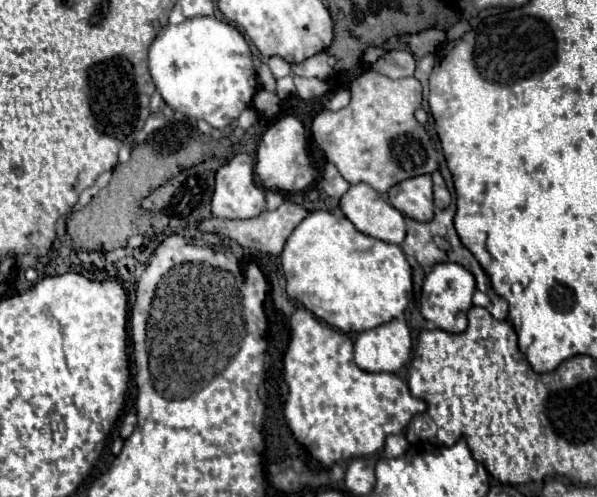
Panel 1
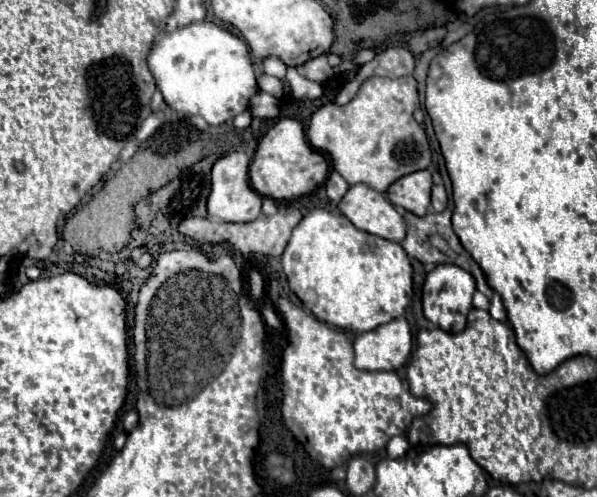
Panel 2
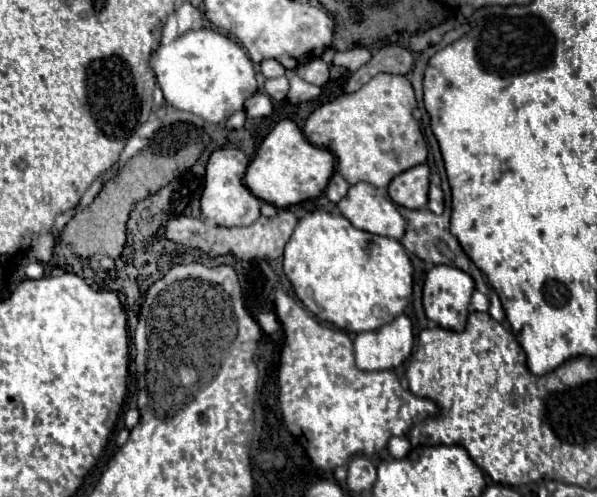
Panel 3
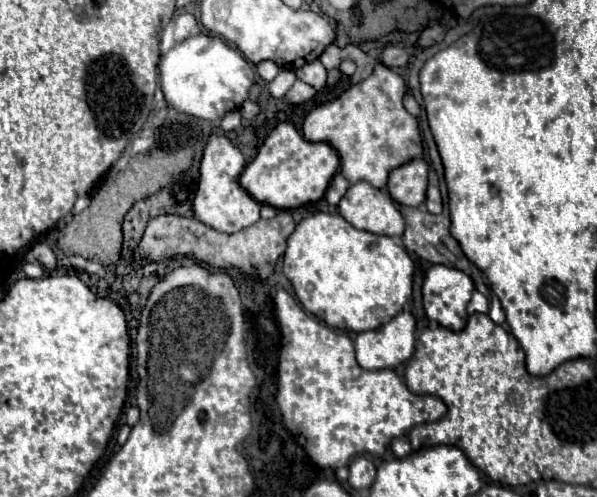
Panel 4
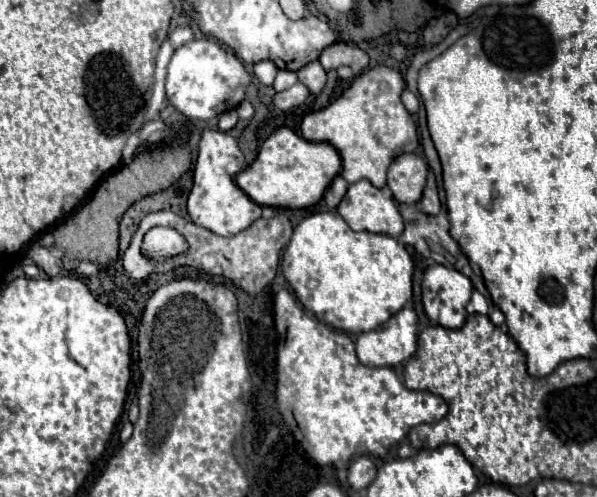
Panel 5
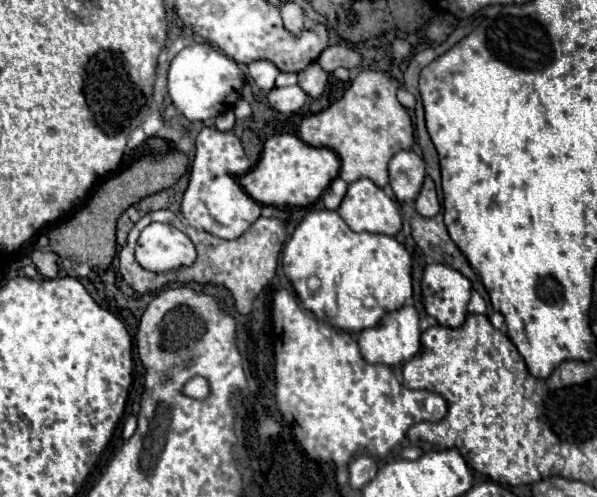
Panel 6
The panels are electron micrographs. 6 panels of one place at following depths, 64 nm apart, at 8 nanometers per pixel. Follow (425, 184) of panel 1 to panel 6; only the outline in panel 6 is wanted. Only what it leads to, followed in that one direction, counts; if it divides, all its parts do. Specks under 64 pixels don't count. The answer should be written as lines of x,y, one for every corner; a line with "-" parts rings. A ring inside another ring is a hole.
402,150
392,156
388,170
390,186
398,202
414,200
424,182
424,160
414,150

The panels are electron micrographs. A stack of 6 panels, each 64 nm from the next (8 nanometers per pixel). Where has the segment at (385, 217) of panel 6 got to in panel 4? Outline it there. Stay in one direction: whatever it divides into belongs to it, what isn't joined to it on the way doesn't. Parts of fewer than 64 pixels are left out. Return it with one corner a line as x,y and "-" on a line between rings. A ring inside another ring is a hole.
368,182
352,184
340,200
338,212
356,230
384,236
402,236
404,232
404,218
394,206
394,200

